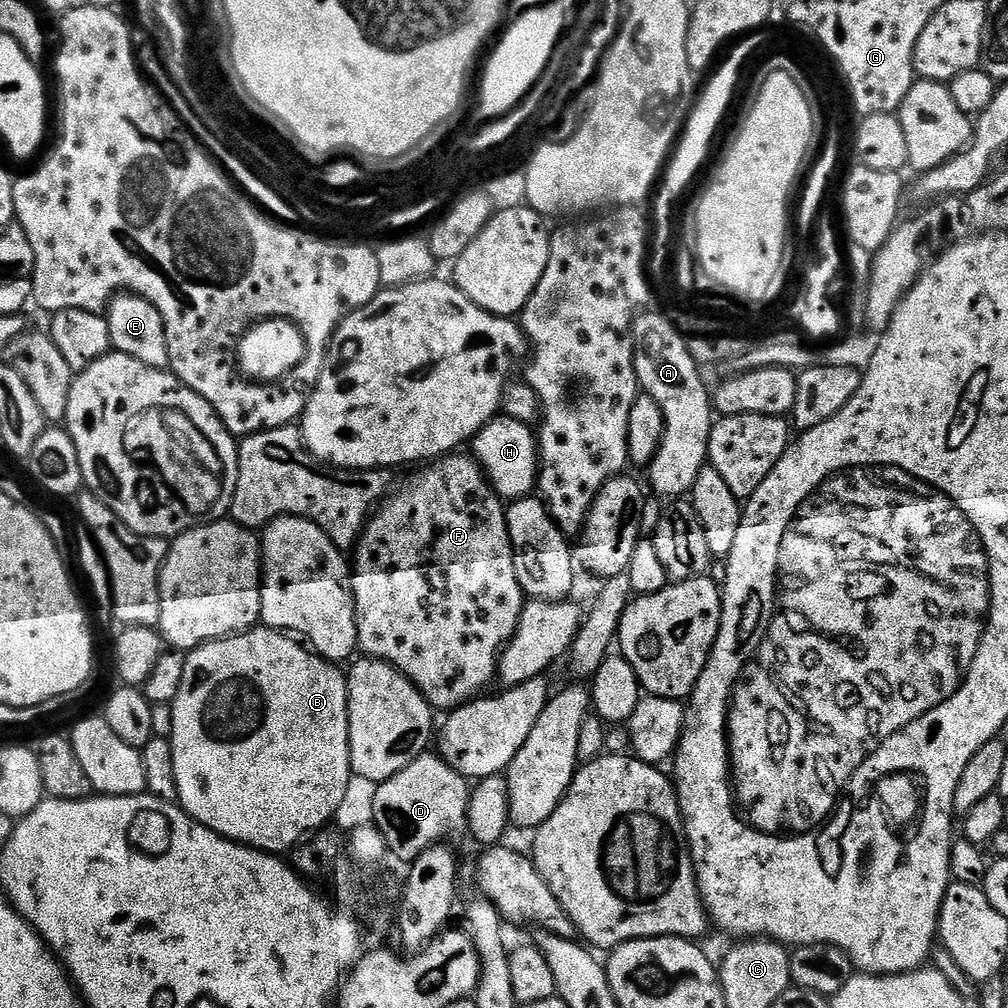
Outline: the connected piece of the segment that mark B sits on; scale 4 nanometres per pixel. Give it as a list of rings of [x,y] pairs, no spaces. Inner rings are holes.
[[[263,626],[191,649],[186,655],[186,670],[182,673],[178,698],[174,698],[171,705],[174,726],[170,739],[174,750],[174,778],[179,807],[195,823],[206,826],[211,832],[217,832],[225,840],[235,840],[237,844],[269,854],[284,854],[287,848],[295,849],[309,834],[321,831],[327,825],[324,823],[343,806],[348,796],[348,783],[354,780],[348,745],[348,677],[336,668],[339,667],[333,661],[323,660],[299,639]]]

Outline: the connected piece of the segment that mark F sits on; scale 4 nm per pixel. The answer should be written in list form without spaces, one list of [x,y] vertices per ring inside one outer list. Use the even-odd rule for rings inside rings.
[[[449,454],[439,462],[432,462],[428,468],[409,488],[393,493],[387,497],[379,508],[372,514],[366,523],[361,537],[354,549],[356,564],[351,565],[352,593],[354,594],[354,606],[356,607],[356,621],[358,622],[358,648],[365,657],[373,660],[384,660],[395,666],[398,671],[428,699],[433,709],[451,710],[467,704],[469,700],[475,700],[485,691],[491,680],[498,676],[498,661],[505,644],[511,640],[520,621],[520,615],[526,603],[524,592],[520,589],[518,574],[514,570],[514,558],[512,557],[512,543],[508,537],[508,517],[505,505],[502,503],[492,485],[488,482],[483,468],[476,463],[471,455]]]

